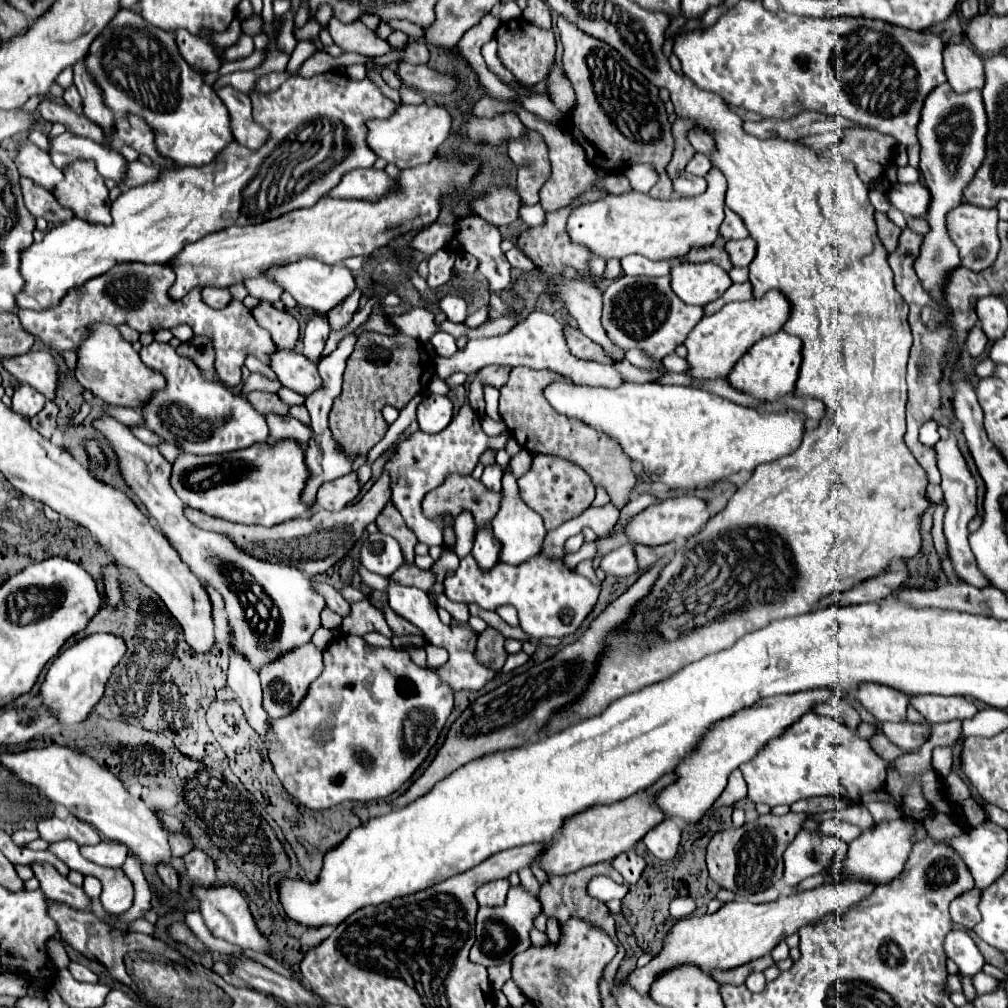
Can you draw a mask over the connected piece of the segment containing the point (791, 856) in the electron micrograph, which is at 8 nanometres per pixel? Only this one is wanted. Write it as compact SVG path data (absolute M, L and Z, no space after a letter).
M802 830L784 852L784 882L796 888L804 878L830 870L848 852L848 844L836 836Z

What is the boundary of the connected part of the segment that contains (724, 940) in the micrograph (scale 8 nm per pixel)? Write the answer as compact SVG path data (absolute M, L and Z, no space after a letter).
M844 882L844 884L824 884L814 890L798 890L790 896L780 896L774 902L766 904L752 904L752 902L738 902L732 900L724 904L718 912L706 914L702 918L684 918L678 920L676 926L668 932L664 940L662 952L652 958L644 968L636 968L626 982L636 988L640 994L648 994L650 984L660 972L680 964L696 964L706 972L714 968L730 970L742 966L750 960L762 958L772 952L772 948L784 940L786 936L798 932L798 928L806 924L816 924L820 918L836 912L846 914L852 906L868 898L878 884L872 882Z

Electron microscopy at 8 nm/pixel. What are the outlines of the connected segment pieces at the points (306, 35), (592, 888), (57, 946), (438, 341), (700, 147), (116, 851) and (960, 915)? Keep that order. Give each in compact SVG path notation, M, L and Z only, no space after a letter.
M309 20L302 28L293 30L293 34L297 42L299 42L318 36L322 28L324 28L324 26L315 20Z
M596 876L588 882L586 892L590 898L596 898L600 902L608 902L608 900L622 900L628 894L630 886L628 884L616 884L612 878L608 876Z
M50 940L48 942L48 954L50 954L50 960L56 968L66 968L68 966L68 954L66 954L62 942Z
M446 332L434 334L432 336L432 346L434 346L438 356L452 356L456 352L456 340L454 340L454 336L450 336Z
M692 130L690 132L690 142L692 142L692 146L698 152L704 152L704 154L708 154L710 148L712 148L712 144L714 144L712 136L708 132L702 132L702 130Z
M112 841L100 842L96 846L80 846L80 852L86 860L98 864L98 866L108 866L108 868L120 868L126 860L128 848L122 844L114 844Z
M972 888L972 890L964 892L962 896L958 896L950 904L952 922L958 922L966 928L974 928L982 920L980 910L978 910L978 902L980 902L980 888Z

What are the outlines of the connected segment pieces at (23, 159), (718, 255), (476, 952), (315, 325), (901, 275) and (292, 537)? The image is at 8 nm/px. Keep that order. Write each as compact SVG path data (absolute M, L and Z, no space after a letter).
M26 142L16 150L14 164L16 164L20 176L34 180L36 184L40 184L48 190L52 190L64 178L62 172L52 164L50 156L32 142Z
M710 244L708 248L692 248L692 252L688 252L688 256L682 256L680 260L682 262L714 262L722 266L726 272L730 272L732 268L728 252L724 254L724 248L718 244Z
M512 886L508 890L506 902L500 908L480 906L478 918L476 918L476 942L470 950L470 960L490 968L502 962L510 962L516 954L528 950L532 946L530 930L534 928L534 920L540 912L542 912L540 898L530 894L522 886Z
M314 314L314 316L308 320L308 326L306 326L306 332L304 332L302 354L308 356L308 358L312 358L312 360L320 358L320 354L322 354L322 350L324 350L324 344L326 344L326 340L328 340L328 334L330 334L328 318Z
M904 228L900 234L900 242L898 248L888 256L888 264L894 272L894 286L900 292L900 296L906 300L906 304L910 306L910 314L908 314L908 322L912 328L912 336L914 336L914 344L910 348L910 360L908 360L908 406L906 406L906 424L908 424L908 432L904 436L904 442L908 444L908 448L912 450L912 454L916 456L918 464L924 468L928 482L940 482L940 472L936 468L936 456L934 450L920 444L918 440L918 430L924 422L928 422L932 418L932 414L940 408L940 396L942 390L938 386L940 378L942 378L942 368L948 362L948 348L952 344L952 330L948 330L942 322L944 316L940 312L940 306L924 292L924 288L920 286L916 272L914 272L914 260L920 252L920 242L922 236Z
M382 472L382 476L360 500L348 504L340 512L326 512L318 508L310 518L296 518L276 526L244 526L228 520L216 520L214 516L204 516L204 512L196 512L194 508L188 508L188 506L184 508L184 512L188 520L198 524L198 528L228 536L240 550L248 552L250 556L268 560L272 564L284 562L288 566L302 570L308 576L314 576L314 574L326 572L330 566L334 566L340 558L346 556L346 552L362 538L366 526L376 520L376 516L380 514L380 510L388 500L390 500L390 476L388 472Z

